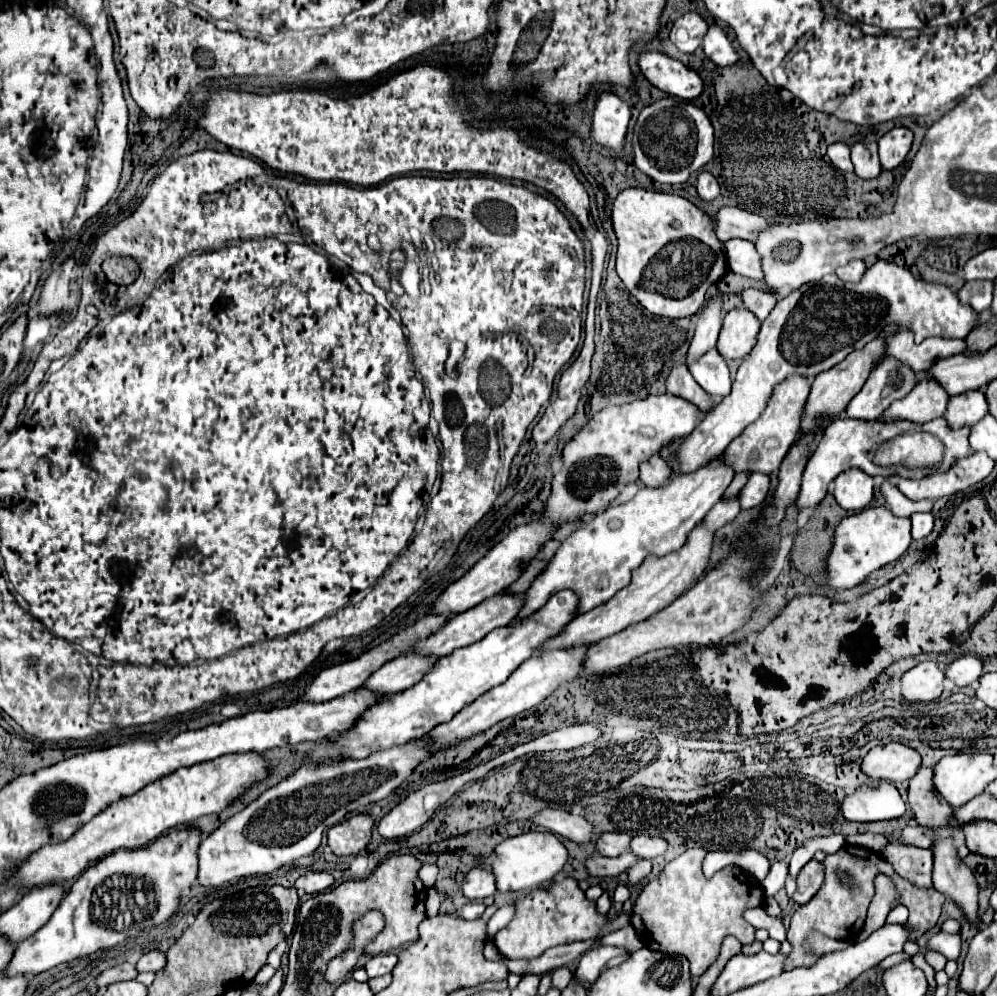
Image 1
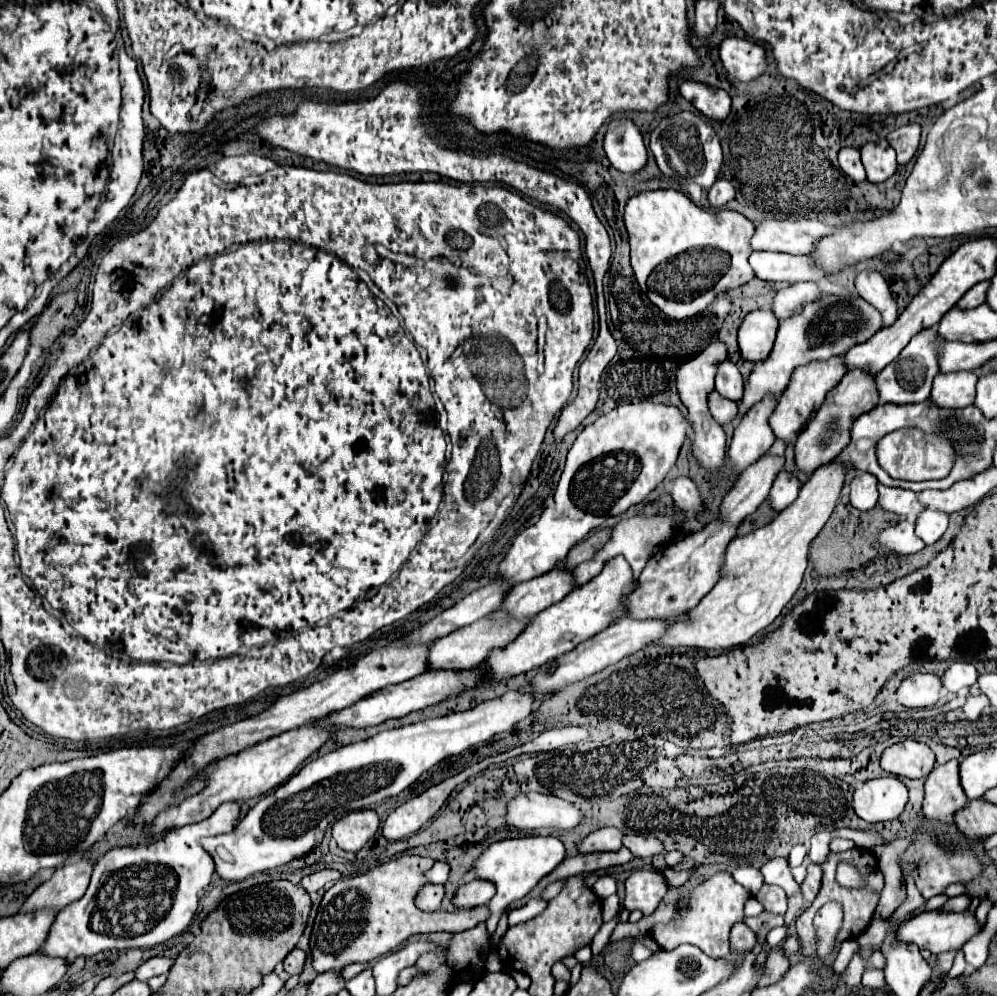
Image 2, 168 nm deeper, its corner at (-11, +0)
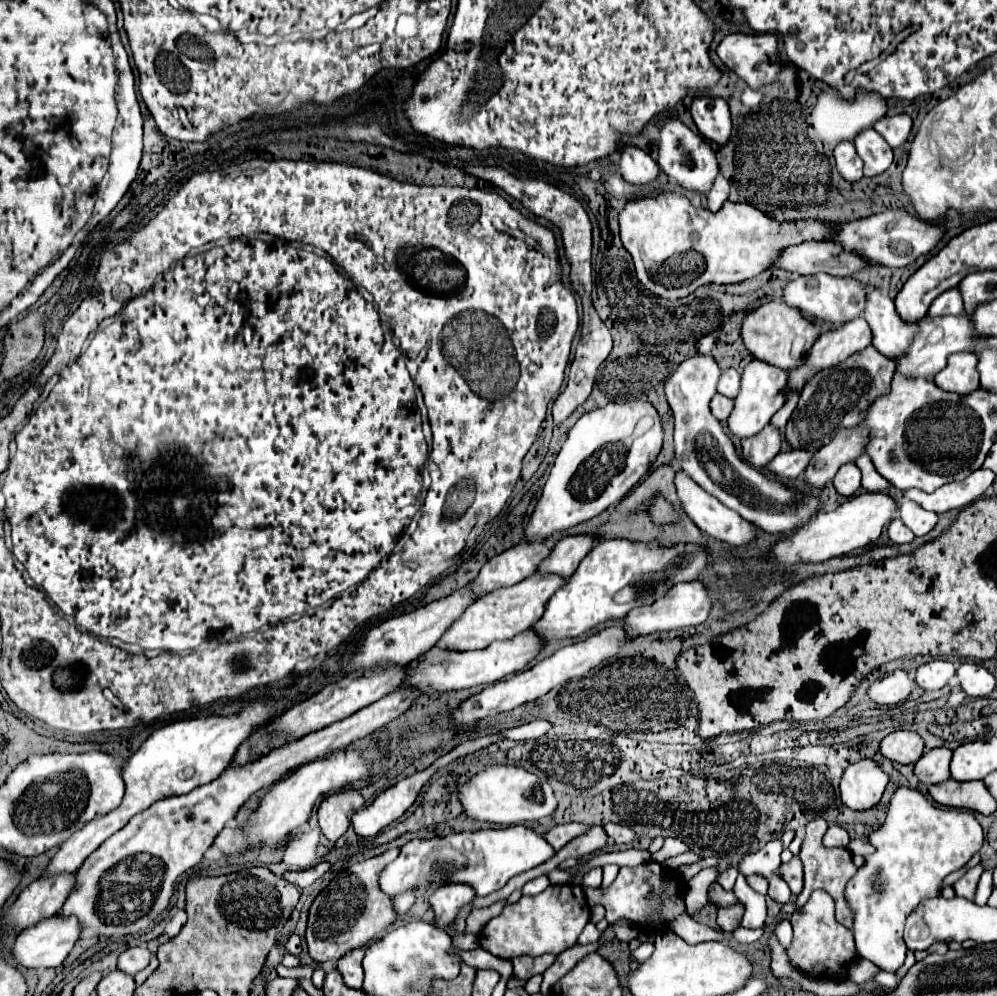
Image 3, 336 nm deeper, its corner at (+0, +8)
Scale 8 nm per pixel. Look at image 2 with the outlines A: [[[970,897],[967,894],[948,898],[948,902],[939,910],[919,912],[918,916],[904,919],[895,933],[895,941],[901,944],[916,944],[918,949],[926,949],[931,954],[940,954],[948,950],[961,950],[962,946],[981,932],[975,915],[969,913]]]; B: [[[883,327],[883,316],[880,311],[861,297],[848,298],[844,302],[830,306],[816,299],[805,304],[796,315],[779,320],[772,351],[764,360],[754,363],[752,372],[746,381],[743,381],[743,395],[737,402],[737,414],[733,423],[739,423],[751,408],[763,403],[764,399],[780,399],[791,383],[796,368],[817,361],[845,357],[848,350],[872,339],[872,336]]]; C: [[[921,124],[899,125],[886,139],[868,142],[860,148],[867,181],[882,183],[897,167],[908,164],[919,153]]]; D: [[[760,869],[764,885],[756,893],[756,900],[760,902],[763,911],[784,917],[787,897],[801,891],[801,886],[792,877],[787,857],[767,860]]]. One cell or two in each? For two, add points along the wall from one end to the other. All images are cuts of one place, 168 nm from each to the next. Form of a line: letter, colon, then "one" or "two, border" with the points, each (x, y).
A: two, border (938, 910), (944, 912), (967, 910)
B: one
C: two, border (886, 138), (896, 154), (896, 162), (899, 165)
D: two, border (764, 883), (779, 885), (787, 896)

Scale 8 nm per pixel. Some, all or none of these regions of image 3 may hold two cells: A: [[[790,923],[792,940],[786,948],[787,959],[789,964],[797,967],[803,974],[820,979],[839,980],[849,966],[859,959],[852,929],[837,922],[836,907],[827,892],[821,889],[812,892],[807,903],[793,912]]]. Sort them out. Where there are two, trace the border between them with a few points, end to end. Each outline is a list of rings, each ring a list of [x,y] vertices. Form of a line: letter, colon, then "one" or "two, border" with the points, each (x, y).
A: one

